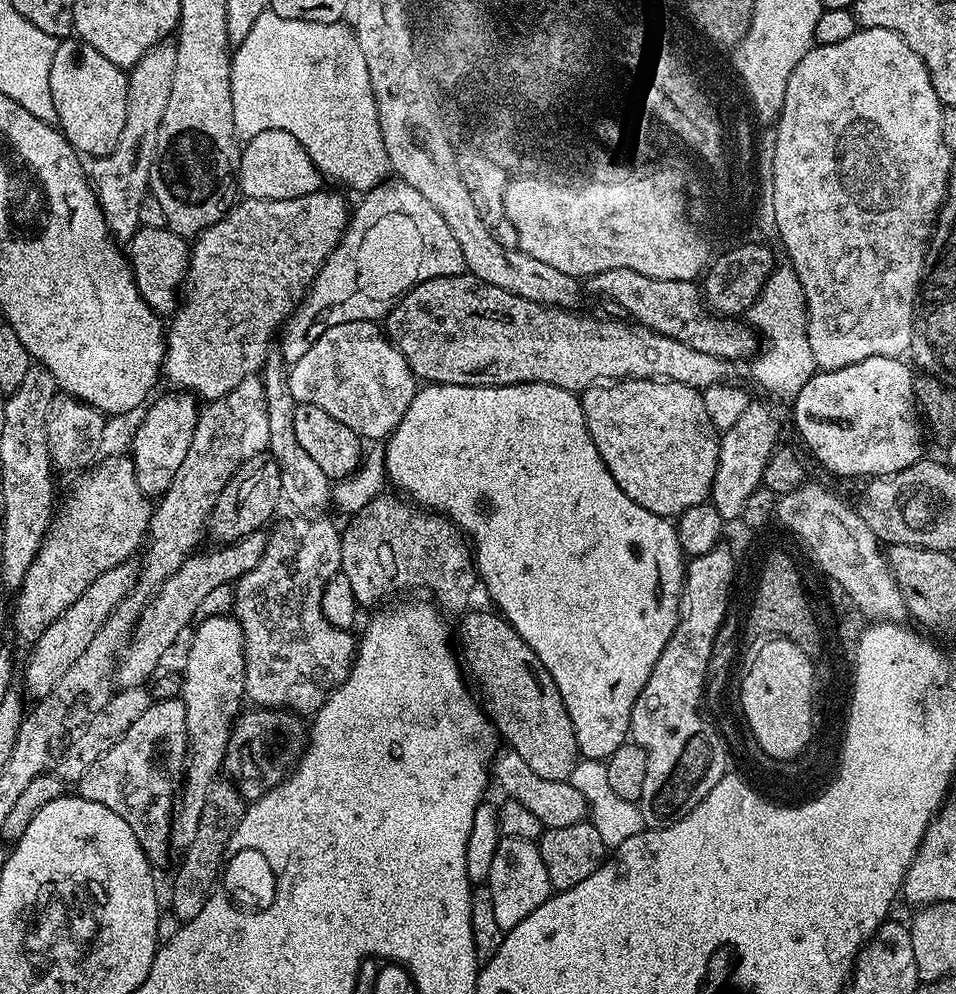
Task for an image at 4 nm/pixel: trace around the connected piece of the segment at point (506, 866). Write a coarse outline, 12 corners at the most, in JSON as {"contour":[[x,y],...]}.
{"contour":[[501,836],[486,881],[514,930],[553,896],[535,840]]}

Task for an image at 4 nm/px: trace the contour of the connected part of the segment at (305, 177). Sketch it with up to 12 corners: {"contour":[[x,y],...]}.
{"contour":[[289,131],[249,137],[237,185],[245,199],[319,191],[323,175]]}

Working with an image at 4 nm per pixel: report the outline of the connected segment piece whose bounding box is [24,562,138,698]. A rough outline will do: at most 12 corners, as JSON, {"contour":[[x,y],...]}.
{"contour":[[132,562],[98,574],[42,630],[24,668],[43,698],[132,592]]}

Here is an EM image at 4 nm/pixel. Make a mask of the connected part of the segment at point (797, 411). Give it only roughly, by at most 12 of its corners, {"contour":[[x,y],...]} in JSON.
{"contour":[[899,356],[813,371],[792,420],[836,476],[925,455]]}

